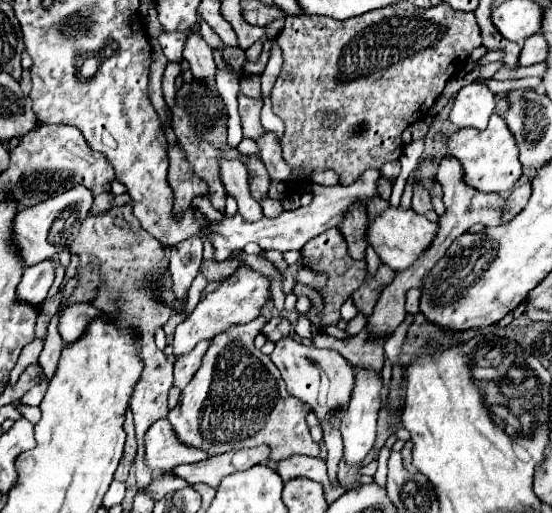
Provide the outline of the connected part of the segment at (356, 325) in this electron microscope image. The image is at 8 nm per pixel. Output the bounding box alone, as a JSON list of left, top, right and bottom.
[346,311,366,335]

